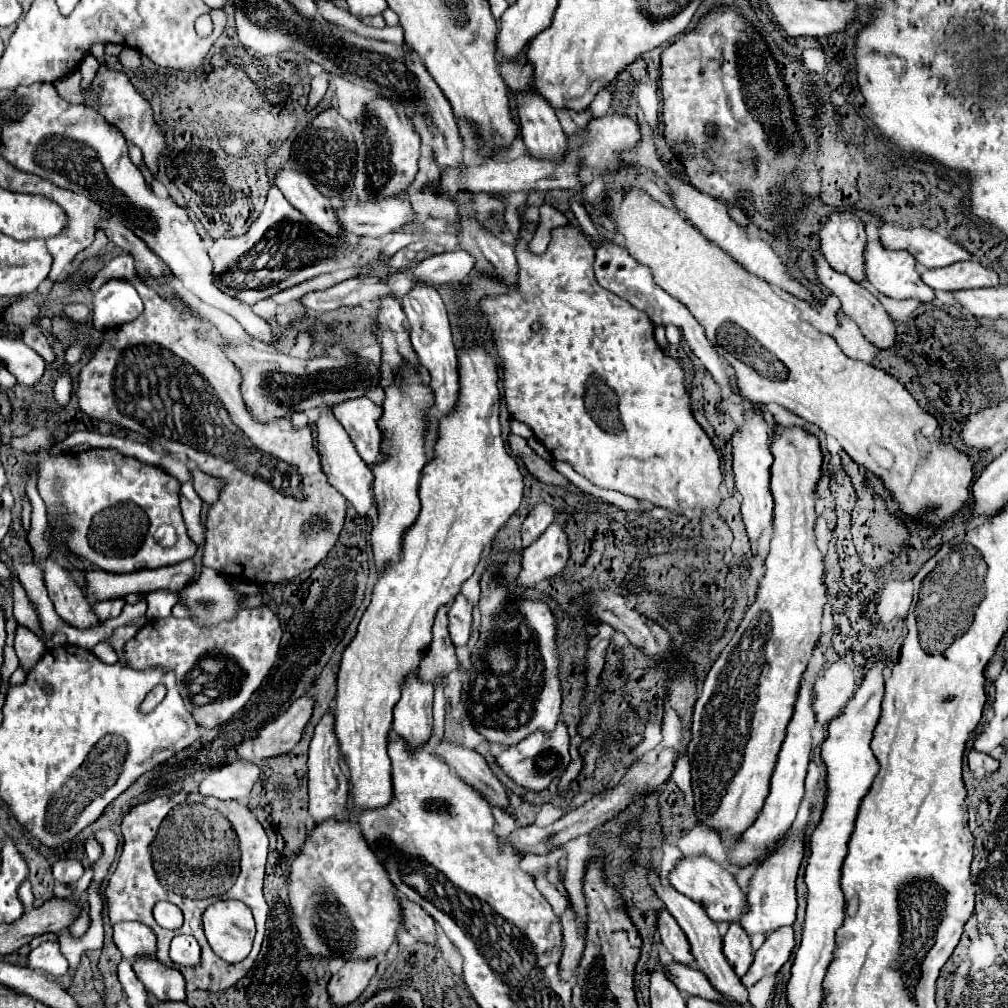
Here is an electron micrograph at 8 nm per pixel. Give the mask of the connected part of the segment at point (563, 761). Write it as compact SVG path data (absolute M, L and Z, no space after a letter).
M563 720L557 722L553 732L533 732L527 738L523 738L519 744L509 746L497 756L497 764L503 768L503 772L507 772L519 786L527 790L535 790L535 792L545 790L551 784L551 780L561 778L565 768L569 766L569 760L571 760L569 732Z

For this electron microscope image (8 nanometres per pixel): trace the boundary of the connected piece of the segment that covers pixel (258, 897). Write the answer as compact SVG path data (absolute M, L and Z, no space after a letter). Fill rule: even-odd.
M179 792L171 798L161 796L135 806L123 818L121 830L125 838L123 852L113 876L109 878L109 886L105 888L111 922L117 924L135 920L153 928L159 942L157 958L165 966L175 966L167 956L167 934L193 934L201 944L203 960L193 968L179 966L179 972L185 976L187 984L209 992L223 992L235 986L235 982L253 968L265 936L269 906L265 904L261 892L267 860L267 834L263 826L257 822L251 810L237 800L217 800L201 794ZM229 898L247 904L257 922L255 946L239 964L229 964L217 958L201 932L201 916L205 908ZM159 900L169 900L183 910L185 924L179 930L165 930L155 922L153 906Z

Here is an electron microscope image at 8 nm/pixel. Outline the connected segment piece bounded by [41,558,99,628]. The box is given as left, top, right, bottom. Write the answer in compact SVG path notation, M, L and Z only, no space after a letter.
M51 558L41 560L41 570L49 598L63 620L75 628L89 628L99 624L97 616L93 616L91 604L83 596L83 588L77 584L77 574L65 570Z

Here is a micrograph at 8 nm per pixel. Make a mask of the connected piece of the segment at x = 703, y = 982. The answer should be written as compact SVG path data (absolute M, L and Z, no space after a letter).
M671 962L665 966L665 974L679 990L685 990L691 996L705 996L707 1000L717 1000L725 1006L729 1004L721 994L715 992L715 988L709 984L707 976L701 970L697 970L695 966Z

